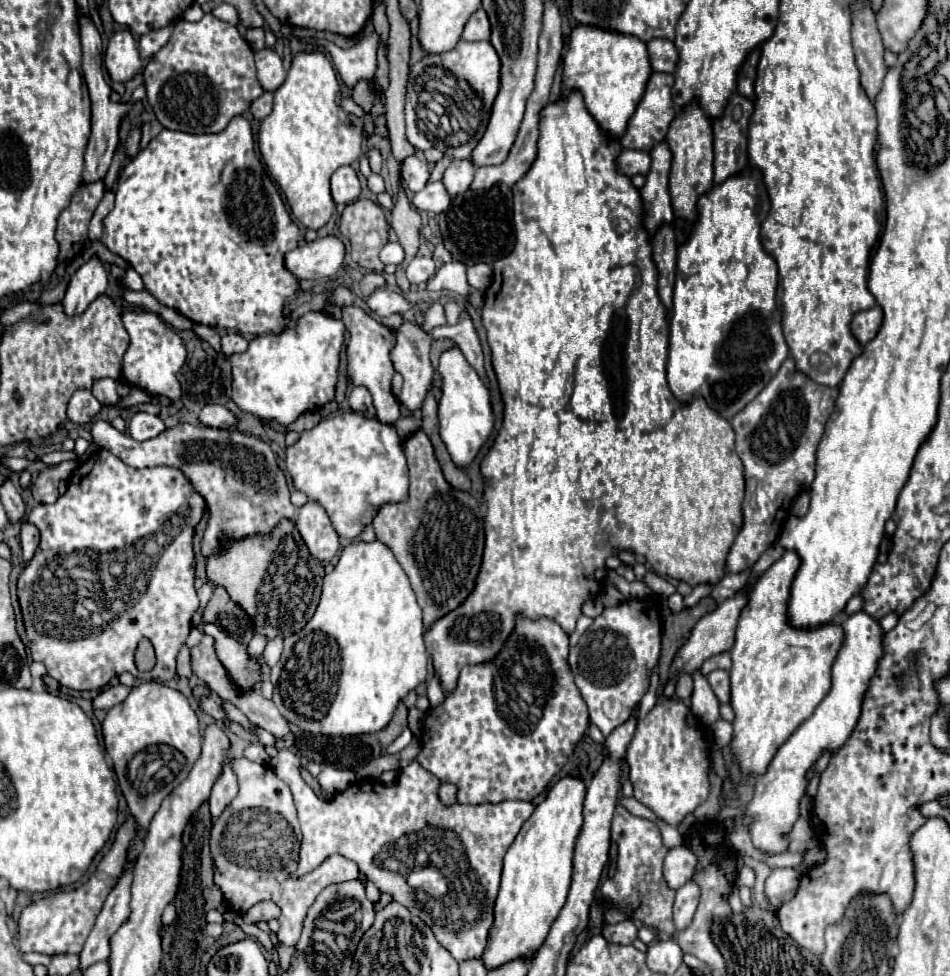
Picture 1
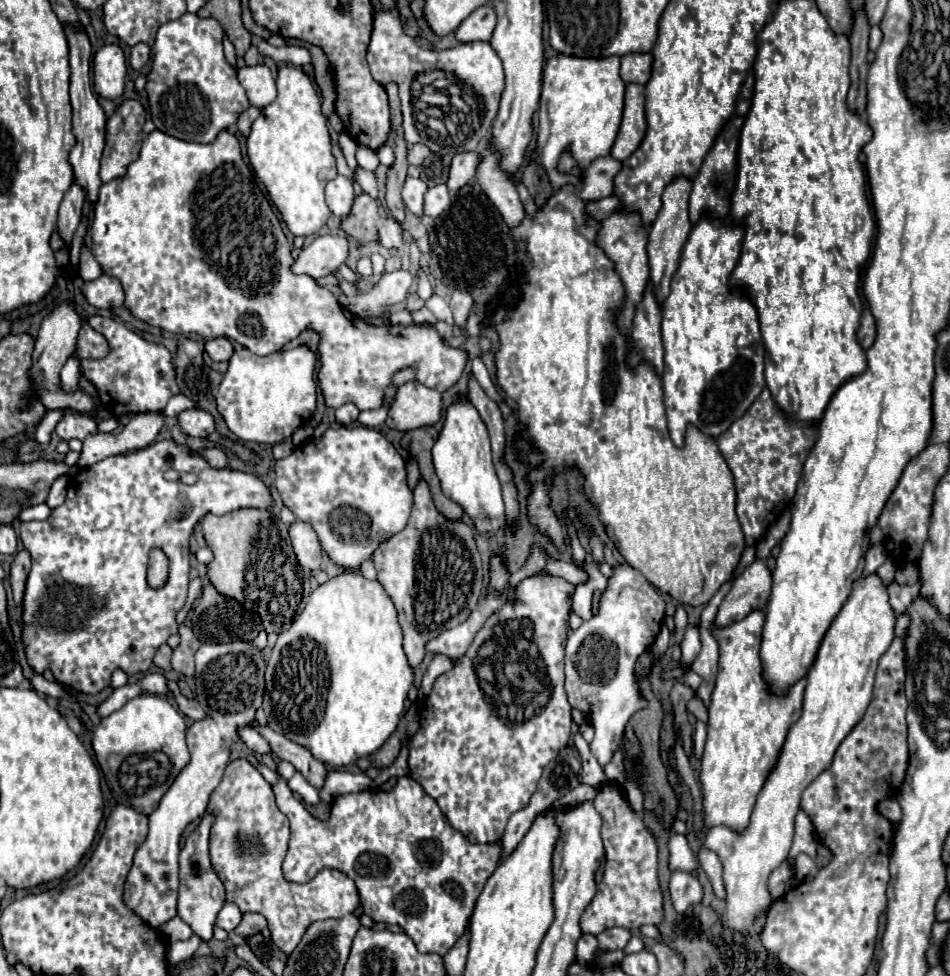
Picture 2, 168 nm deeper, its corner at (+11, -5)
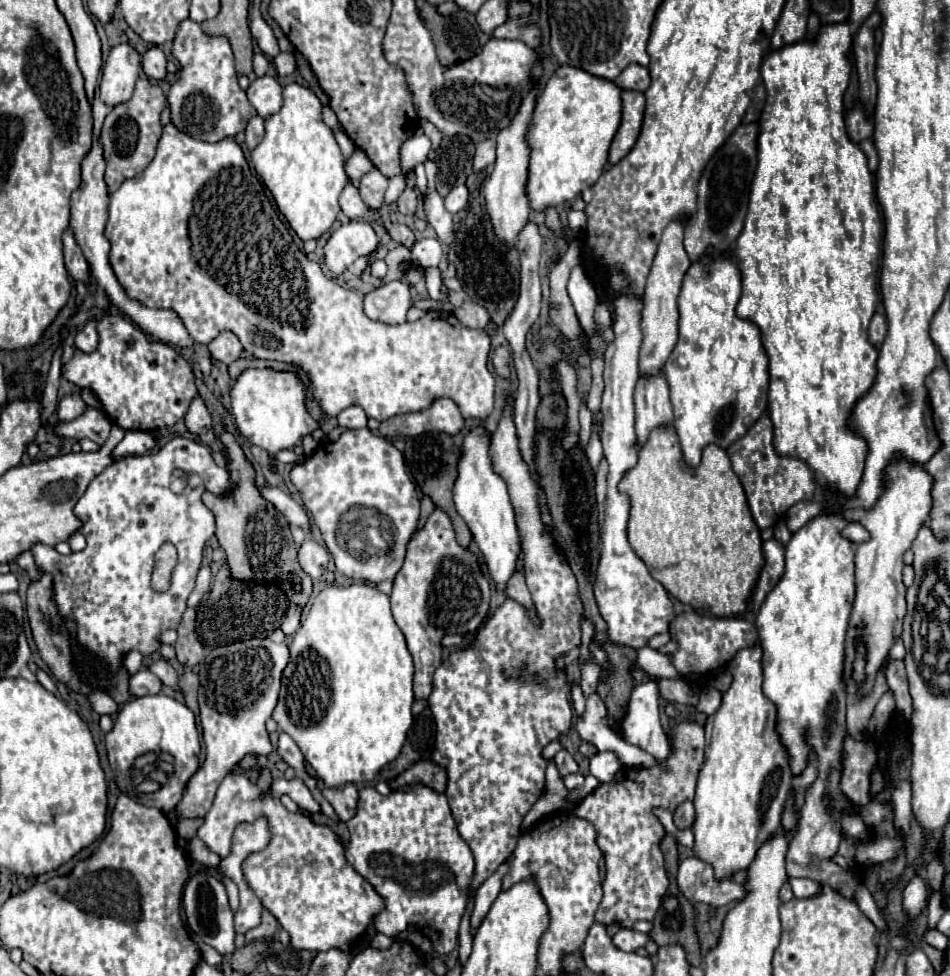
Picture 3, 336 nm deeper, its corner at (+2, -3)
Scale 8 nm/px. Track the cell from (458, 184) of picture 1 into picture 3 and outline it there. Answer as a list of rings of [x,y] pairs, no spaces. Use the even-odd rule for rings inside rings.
[[[485,139],[477,145],[477,151],[475,151],[475,157],[473,157],[473,169],[475,171],[481,171],[489,165],[495,163],[495,141],[493,139]]]

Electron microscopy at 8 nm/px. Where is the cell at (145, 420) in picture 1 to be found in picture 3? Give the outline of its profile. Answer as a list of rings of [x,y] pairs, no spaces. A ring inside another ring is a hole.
[[[87,407],[83,411],[81,417],[73,419],[73,421],[57,421],[55,423],[55,433],[67,439],[91,439],[99,445],[103,445],[107,441],[107,417],[95,409],[95,407]]]

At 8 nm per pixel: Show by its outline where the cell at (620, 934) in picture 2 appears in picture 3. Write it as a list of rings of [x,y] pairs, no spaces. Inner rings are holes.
[[[619,929],[613,937],[613,943],[621,951],[637,951],[637,949],[645,947],[647,941],[649,941],[649,937],[645,933],[637,933],[633,929]]]

